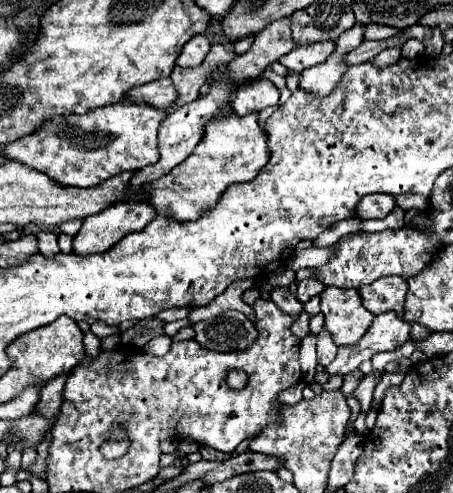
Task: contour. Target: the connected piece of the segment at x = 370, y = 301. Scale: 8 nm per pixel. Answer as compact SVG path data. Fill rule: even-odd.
M386 276L376 280L374 284L360 288L360 294L364 298L364 308L368 308L372 314L384 314L392 310L398 316L402 316L406 292L408 284L402 276Z

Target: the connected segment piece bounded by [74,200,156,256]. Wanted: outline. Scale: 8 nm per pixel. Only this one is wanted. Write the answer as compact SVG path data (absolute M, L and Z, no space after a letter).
M116 202L82 222L82 228L74 240L74 252L82 256L104 252L126 234L142 230L154 216L156 212L152 212L152 208L144 202Z

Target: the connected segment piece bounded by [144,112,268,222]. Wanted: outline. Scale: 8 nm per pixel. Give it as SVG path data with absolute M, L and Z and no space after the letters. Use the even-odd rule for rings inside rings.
M258 112L248 116L228 116L212 118L206 126L202 142L194 152L180 162L172 172L144 186L150 194L150 204L158 214L170 214L178 222L190 222L200 218L200 214L216 204L226 186L234 182L252 180L268 160L268 134L258 122Z

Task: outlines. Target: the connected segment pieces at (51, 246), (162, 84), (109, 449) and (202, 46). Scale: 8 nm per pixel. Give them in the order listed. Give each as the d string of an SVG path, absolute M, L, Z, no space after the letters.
M38 232L36 238L38 238L40 252L44 256L52 256L52 254L58 252L58 234L54 234L54 232Z
M160 78L160 80L154 80L150 84L136 86L130 92L132 92L132 100L144 102L144 104L150 104L150 106L162 108L162 110L176 104L176 100L178 100L176 88L172 86L170 78Z
M128 439L120 442L106 442L100 448L101 453L107 459L115 459L127 452L130 446L130 441Z
M202 34L200 36L194 36L192 40L188 40L184 44L184 48L182 48L176 64L180 68L194 68L194 66L198 66L204 60L204 56L208 54L208 50L210 50L208 38L202 36Z

